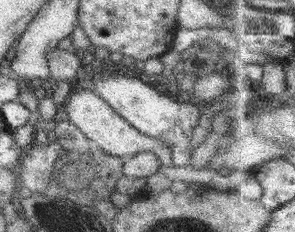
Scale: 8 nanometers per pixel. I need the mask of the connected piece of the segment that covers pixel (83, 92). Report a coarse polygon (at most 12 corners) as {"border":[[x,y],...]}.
{"border":[[75,85],[65,118],[97,144],[125,159],[152,152],[172,166],[162,139],[132,128],[90,88]]}

